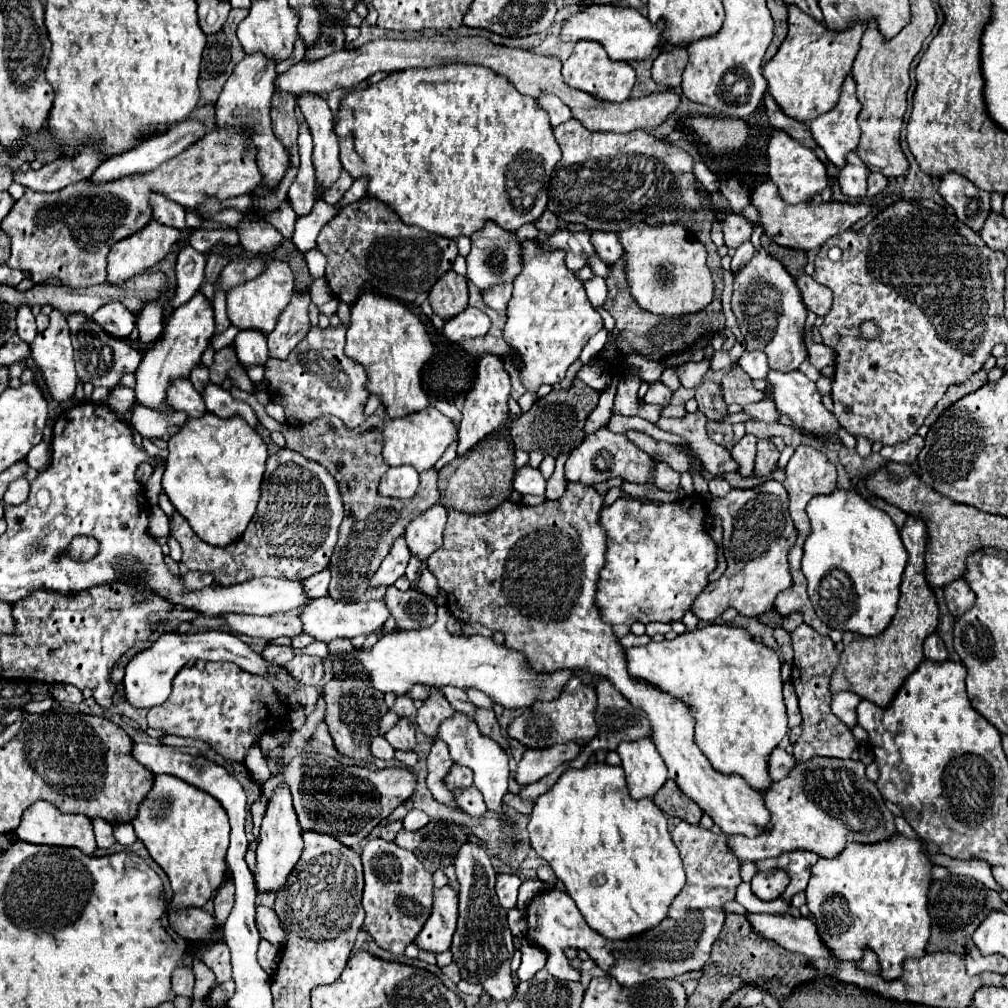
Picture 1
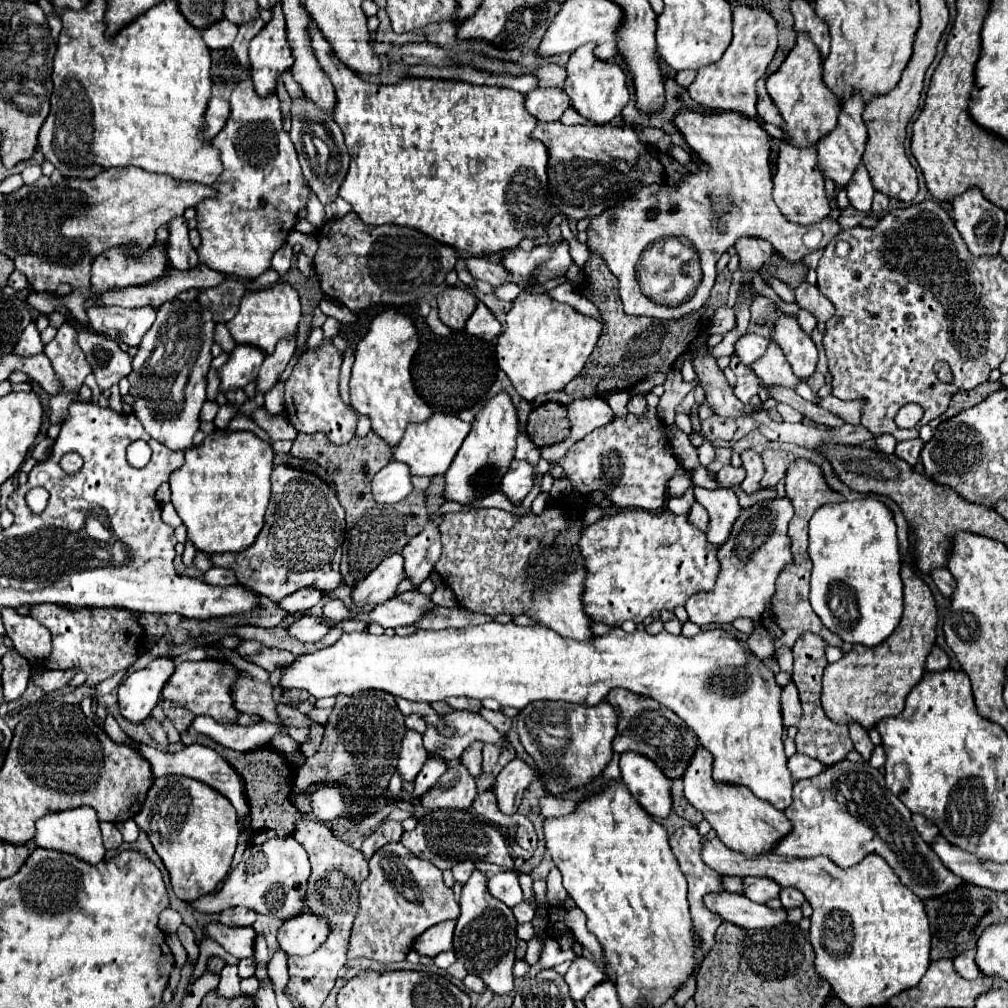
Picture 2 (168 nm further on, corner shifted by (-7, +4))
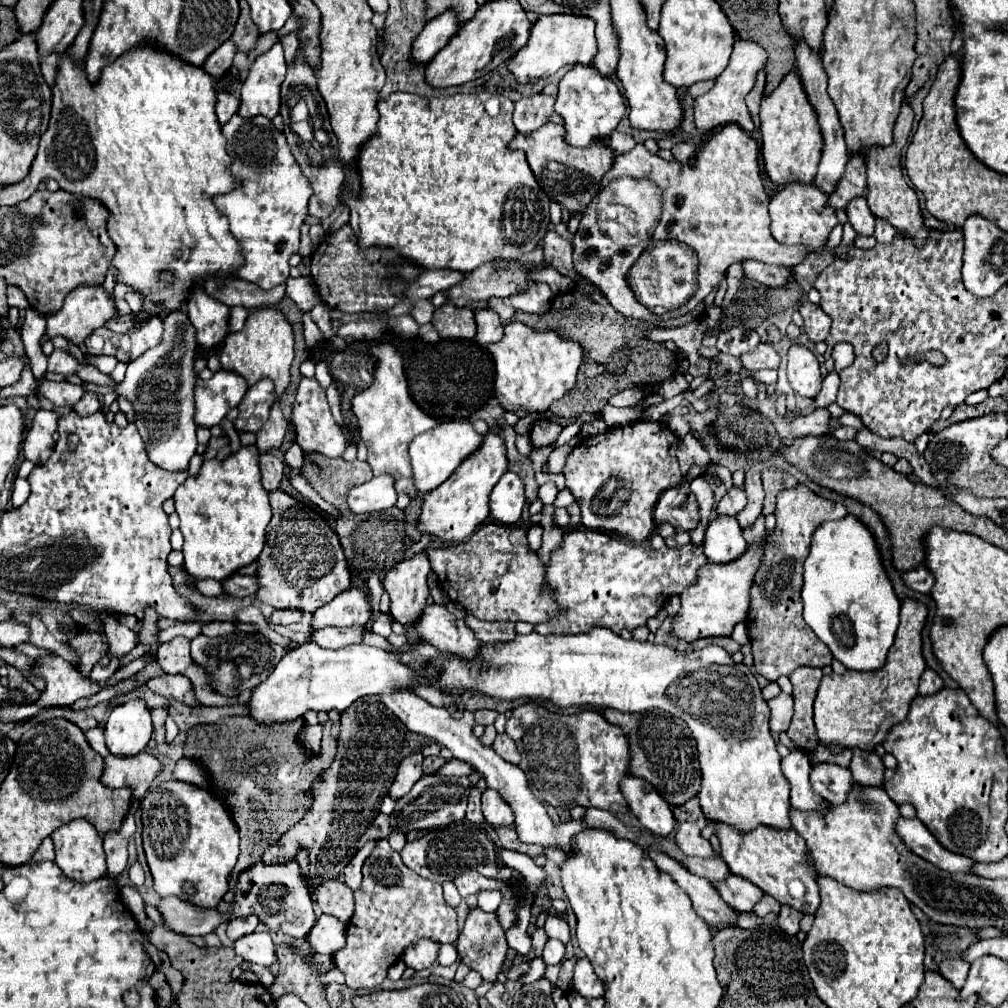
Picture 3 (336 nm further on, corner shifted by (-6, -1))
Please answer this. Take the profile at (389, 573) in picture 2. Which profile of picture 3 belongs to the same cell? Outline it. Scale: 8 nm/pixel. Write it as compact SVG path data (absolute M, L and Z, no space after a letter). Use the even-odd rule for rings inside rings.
M352 586L344 590L334 600L324 604L314 612L312 628L324 626L366 626L370 620L370 600L368 586Z

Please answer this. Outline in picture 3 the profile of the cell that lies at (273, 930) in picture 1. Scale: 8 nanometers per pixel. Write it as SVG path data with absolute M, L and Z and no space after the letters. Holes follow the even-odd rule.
M322 914L306 934L306 950L312 954L334 954L346 944L346 924Z

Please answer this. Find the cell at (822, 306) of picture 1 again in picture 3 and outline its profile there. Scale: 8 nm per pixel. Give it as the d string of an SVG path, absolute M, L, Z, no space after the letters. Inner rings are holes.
M810 300L802 302L800 304L800 314L804 318L804 330L808 334L808 338L812 342L820 342L820 340L826 340L828 332L830 332L830 316L818 306L818 304L812 304Z

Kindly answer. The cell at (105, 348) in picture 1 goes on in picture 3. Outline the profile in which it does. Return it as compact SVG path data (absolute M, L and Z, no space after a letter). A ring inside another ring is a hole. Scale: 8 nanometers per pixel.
M86 392L86 394L82 396L82 400L74 406L74 410L76 410L78 414L82 414L82 416L100 410L100 396L98 396L96 392Z

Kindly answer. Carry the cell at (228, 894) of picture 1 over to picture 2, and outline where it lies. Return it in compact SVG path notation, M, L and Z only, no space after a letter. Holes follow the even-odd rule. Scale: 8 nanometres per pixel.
M233 907L223 911L223 915L219 915L219 923L227 927L249 927L255 923L255 919L257 919L257 913L245 907Z

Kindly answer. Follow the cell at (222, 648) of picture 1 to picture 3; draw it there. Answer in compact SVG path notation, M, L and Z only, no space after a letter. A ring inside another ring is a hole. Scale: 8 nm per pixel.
M136 698L114 706L104 728L106 746L112 754L130 756L146 748L152 736L150 708L146 700Z

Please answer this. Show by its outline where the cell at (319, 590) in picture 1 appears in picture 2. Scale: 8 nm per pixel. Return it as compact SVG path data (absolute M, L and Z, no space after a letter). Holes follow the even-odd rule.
M311 587L311 589L303 589L303 591L295 593L295 595L285 597L285 599L279 603L279 607L285 609L287 613L303 613L303 611L315 607L321 597L323 597L321 591L315 591L315 589Z

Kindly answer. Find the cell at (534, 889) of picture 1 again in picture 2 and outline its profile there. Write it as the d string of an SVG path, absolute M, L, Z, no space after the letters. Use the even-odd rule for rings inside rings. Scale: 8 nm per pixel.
M521 901L519 905L513 907L513 915L515 915L517 923L527 923L535 917L535 909L537 909L537 901L535 901L535 905L529 905L529 903Z

